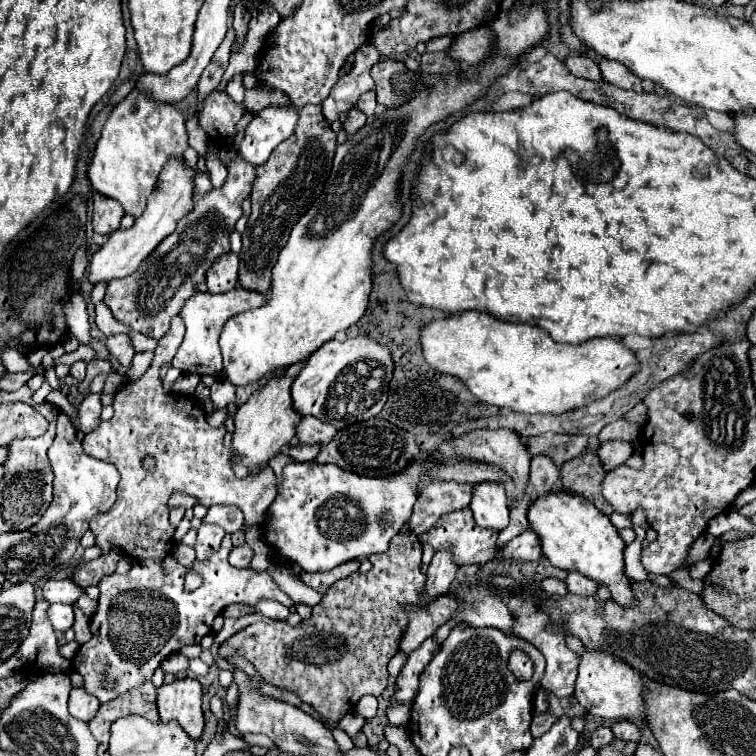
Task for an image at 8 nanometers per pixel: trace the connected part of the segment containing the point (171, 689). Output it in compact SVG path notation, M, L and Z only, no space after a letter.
M195 678L175 680L159 686L157 710L161 722L177 720L193 740L201 736L205 720L201 712L201 684Z

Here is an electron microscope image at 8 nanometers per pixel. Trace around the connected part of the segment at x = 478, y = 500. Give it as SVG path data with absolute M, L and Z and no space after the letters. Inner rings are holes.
M497 482L475 484L471 510L479 526L503 530L509 524L509 500L503 484Z

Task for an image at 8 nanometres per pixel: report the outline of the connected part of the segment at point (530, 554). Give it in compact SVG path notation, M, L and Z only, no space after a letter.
M527 530L509 540L495 554L501 560L537 560L541 556L541 544L533 530Z

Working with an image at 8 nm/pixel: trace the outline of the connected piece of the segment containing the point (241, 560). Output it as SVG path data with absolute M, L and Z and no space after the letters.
M243 544L233 548L233 552L229 554L229 564L233 564L235 568L247 568L251 564L251 558L253 558L253 550L247 544Z

